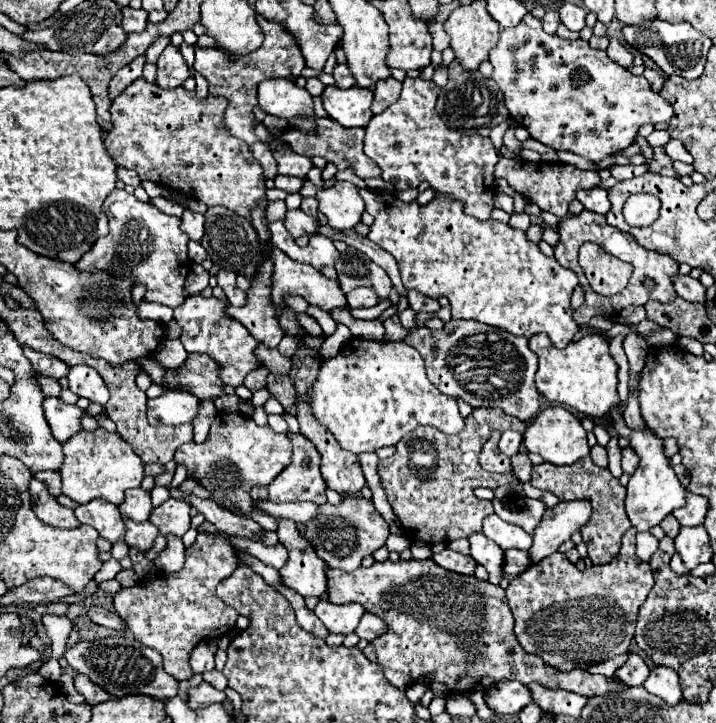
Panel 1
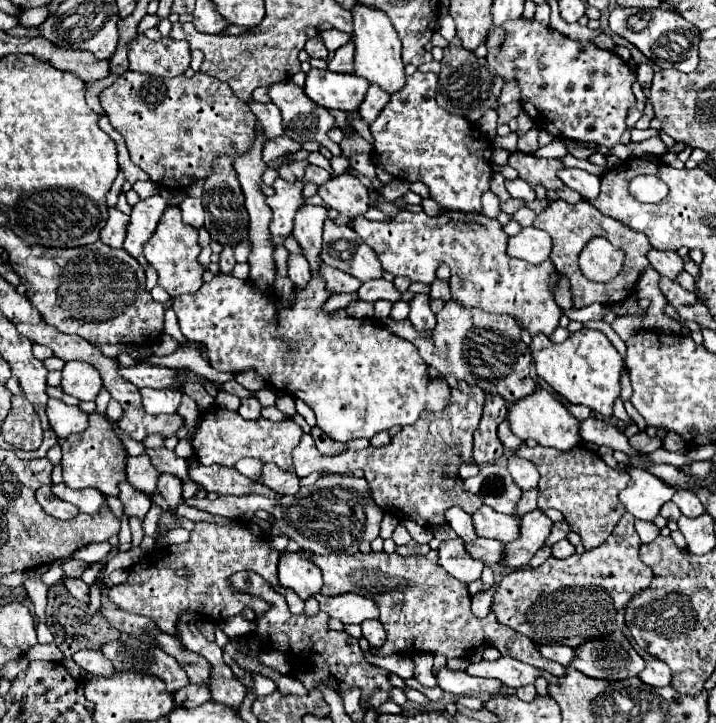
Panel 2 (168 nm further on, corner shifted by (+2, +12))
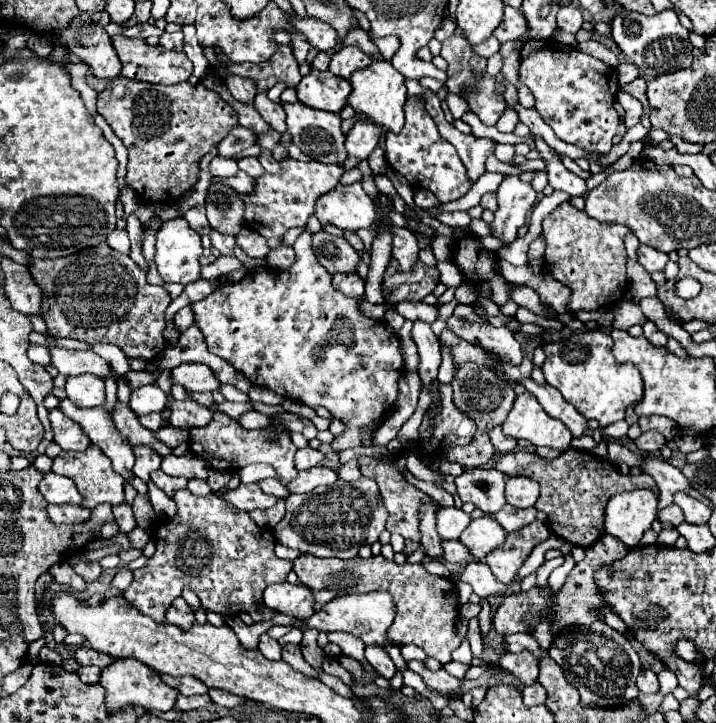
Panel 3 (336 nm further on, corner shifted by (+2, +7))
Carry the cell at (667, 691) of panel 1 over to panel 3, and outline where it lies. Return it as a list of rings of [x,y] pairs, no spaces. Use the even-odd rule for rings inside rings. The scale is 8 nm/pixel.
[[[643,669],[637,677],[637,687],[643,693],[657,693],[659,691],[659,679],[651,669]]]

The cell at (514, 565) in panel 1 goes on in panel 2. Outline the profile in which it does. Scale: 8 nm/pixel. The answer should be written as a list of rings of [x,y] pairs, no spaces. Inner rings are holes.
[[[477,538],[473,542],[465,542],[465,550],[471,558],[483,560],[485,564],[499,564],[501,562],[501,544],[499,540],[487,540],[487,538]]]

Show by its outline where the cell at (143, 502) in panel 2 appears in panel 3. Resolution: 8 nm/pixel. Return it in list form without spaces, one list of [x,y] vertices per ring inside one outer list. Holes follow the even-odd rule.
[[[63,399],[59,409],[83,427],[91,443],[99,445],[101,451],[113,461],[113,471],[125,479],[125,485],[131,485],[131,481],[135,479],[133,475],[135,455],[133,455],[133,449],[127,445],[127,441],[117,433],[115,425],[109,421],[107,411],[103,407],[81,409],[81,407],[75,407],[69,399]]]

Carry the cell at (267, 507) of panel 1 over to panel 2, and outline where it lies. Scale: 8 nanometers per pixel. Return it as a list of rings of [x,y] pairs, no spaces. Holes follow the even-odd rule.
[[[189,464],[189,478],[197,484],[201,484],[207,492],[217,492],[217,494],[233,494],[233,496],[243,496],[243,494],[263,494],[269,498],[277,498],[273,496],[273,492],[269,492],[269,488],[249,488],[251,480],[245,480],[245,476],[241,476],[235,468],[227,468],[221,464],[213,464],[213,466],[203,466],[203,464]]]

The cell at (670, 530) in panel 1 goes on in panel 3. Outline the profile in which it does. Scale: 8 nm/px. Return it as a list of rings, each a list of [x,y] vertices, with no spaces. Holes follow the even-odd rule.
[[[669,505],[669,507],[659,511],[659,521],[661,523],[671,523],[673,527],[677,527],[677,525],[683,523],[683,511],[677,505]]]

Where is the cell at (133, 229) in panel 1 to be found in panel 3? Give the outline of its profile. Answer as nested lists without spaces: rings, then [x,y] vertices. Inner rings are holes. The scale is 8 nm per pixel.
[[[183,217],[165,221],[157,231],[155,265],[165,283],[189,285],[201,279],[201,253],[201,237]]]

